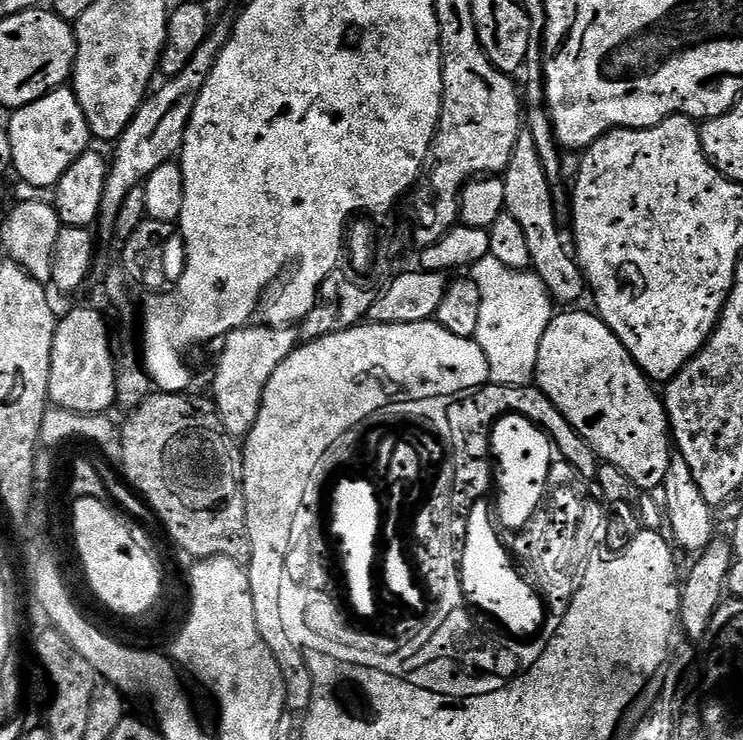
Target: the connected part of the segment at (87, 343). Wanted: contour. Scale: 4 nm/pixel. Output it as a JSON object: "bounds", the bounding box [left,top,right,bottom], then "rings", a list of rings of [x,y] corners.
{"bounds":[48,308,116,414],"rings":[[[72,308],[69,310],[68,313],[61,315],[59,317],[57,326],[56,326],[56,333],[54,334],[54,342],[52,343],[52,353],[50,354],[50,386],[48,387],[48,399],[51,401],[53,405],[57,408],[64,408],[68,412],[82,412],[85,414],[104,414],[107,413],[109,410],[108,407],[113,407],[116,404],[116,379],[114,378],[114,361],[112,361],[112,345],[110,343],[110,327],[108,328],[108,324],[104,321],[104,316],[102,313],[99,312],[96,308]]]}

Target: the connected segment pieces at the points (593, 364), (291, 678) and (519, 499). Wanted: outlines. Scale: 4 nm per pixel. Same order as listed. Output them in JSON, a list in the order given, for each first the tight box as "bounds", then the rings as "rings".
[{"bounds":[535,312,674,489],"rings":[[[564,312],[561,316],[560,313],[553,315],[550,326],[546,326],[546,334],[542,334],[542,346],[538,346],[535,383],[541,392],[548,395],[550,402],[554,402],[554,406],[570,422],[570,426],[574,426],[574,430],[578,430],[581,438],[596,451],[597,457],[603,463],[610,466],[618,466],[618,470],[622,470],[622,474],[626,474],[626,478],[630,478],[635,482],[637,489],[659,489],[666,478],[666,466],[670,466],[670,458],[674,454],[674,441],[670,435],[668,412],[664,408],[661,393],[657,389],[656,392],[652,389],[655,387],[650,383],[648,377],[644,375],[643,370],[633,362],[631,354],[622,346],[620,339],[604,325],[604,321],[600,319],[599,315],[589,312]]]},{"bounds":[242,319,488,710],"rings":[[[435,319],[423,320],[422,322],[410,322],[409,324],[374,324],[371,322],[361,322],[356,325],[355,328],[351,328],[350,330],[342,330],[341,332],[332,332],[328,336],[320,336],[316,340],[310,340],[304,343],[301,343],[296,349],[287,356],[282,362],[282,366],[278,366],[278,370],[274,370],[274,374],[270,378],[270,382],[266,382],[266,390],[262,394],[262,406],[258,410],[258,418],[254,422],[254,426],[248,432],[246,439],[242,444],[242,451],[244,453],[244,501],[246,502],[246,526],[248,527],[248,550],[250,553],[250,559],[247,561],[246,567],[248,569],[248,576],[252,579],[252,597],[254,598],[254,618],[258,622],[258,630],[264,635],[264,641],[266,642],[266,646],[273,650],[280,650],[280,647],[284,647],[285,649],[276,652],[276,660],[280,663],[280,667],[284,673],[284,682],[286,685],[286,696],[290,701],[291,707],[292,704],[296,708],[300,708],[300,710],[307,709],[310,703],[310,677],[308,675],[308,671],[305,668],[304,664],[304,656],[301,655],[297,649],[286,646],[286,641],[284,639],[284,631],[282,630],[282,610],[280,609],[280,604],[285,600],[284,595],[284,577],[286,575],[286,569],[288,567],[288,552],[290,550],[290,530],[294,530],[294,517],[298,515],[298,506],[302,506],[302,498],[306,495],[306,486],[310,483],[310,474],[314,474],[316,471],[314,470],[314,465],[322,459],[322,454],[326,454],[327,452],[331,452],[332,450],[332,442],[334,440],[340,440],[342,438],[342,434],[345,433],[345,428],[351,426],[352,423],[355,423],[357,419],[360,419],[364,416],[364,412],[372,412],[376,408],[380,408],[380,404],[388,405],[388,400],[404,400],[404,396],[432,396],[437,394],[452,394],[456,388],[468,388],[470,386],[478,386],[480,385],[480,380],[484,380],[488,375],[488,363],[486,362],[486,354],[482,354],[482,350],[477,346],[475,339],[469,338],[467,336],[459,336],[458,334],[450,334],[450,330],[446,330],[442,327],[441,324],[437,324]]]},{"bounds":[490,416,554,530],"rings":[[[525,416],[501,418],[490,428],[490,456],[494,461],[494,484],[501,492],[499,523],[522,530],[537,509],[534,500],[532,504],[532,488],[545,487],[552,469],[554,456],[550,437]]]}]

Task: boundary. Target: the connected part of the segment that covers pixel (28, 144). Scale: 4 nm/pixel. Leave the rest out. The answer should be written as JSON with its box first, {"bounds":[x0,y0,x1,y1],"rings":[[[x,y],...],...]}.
{"bounds":[6,87,90,188],"rings":[[[71,87],[55,88],[53,92],[38,98],[38,102],[17,108],[9,116],[12,117],[6,121],[6,127],[10,134],[10,146],[14,150],[12,172],[20,175],[19,179],[30,186],[55,188],[66,170],[70,169],[70,164],[90,148],[86,114],[82,114],[82,106],[78,106],[78,98]]]}

